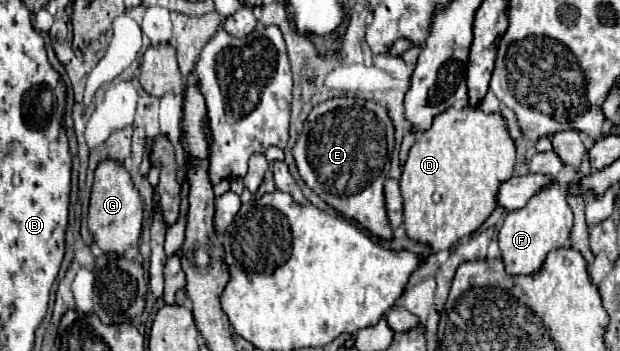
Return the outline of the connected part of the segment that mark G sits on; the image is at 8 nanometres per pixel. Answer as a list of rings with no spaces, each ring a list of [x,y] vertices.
[[[104,160],[96,168],[92,196],[90,196],[88,228],[94,236],[94,242],[102,248],[104,254],[108,254],[108,258],[122,256],[140,238],[140,230],[142,230],[140,194],[138,194],[136,186],[132,184],[130,174],[124,170],[124,166],[114,160]]]

